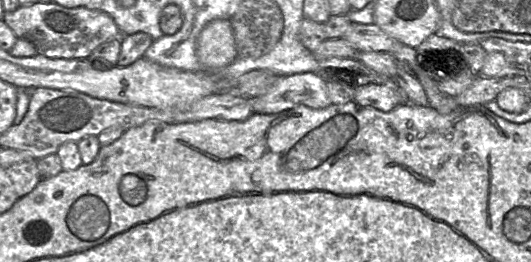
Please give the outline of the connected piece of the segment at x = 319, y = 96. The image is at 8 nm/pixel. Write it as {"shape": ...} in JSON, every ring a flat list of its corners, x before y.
{"shape":[[298,73,278,76,263,95,252,97,253,113,275,114,305,105,313,109,329,106,326,81,317,73]]}

